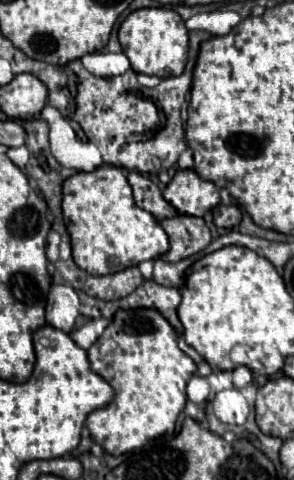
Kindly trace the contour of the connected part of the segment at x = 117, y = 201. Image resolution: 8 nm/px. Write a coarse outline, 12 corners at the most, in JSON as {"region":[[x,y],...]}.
{"region":[[120,168],[62,186],[74,262],[114,274],[168,252]]}

